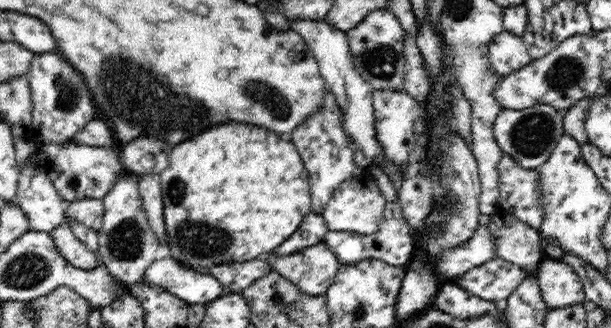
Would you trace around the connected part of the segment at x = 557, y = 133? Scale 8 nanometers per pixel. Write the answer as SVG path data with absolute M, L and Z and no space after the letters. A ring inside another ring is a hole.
M536 104L532 107L513 110L504 108L495 119L493 134L505 155L512 156L524 169L537 169L550 157L564 134L563 114L550 105Z

